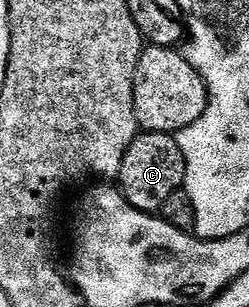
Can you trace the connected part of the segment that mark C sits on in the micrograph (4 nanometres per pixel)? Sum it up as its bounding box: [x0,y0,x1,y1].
[119,131,185,213]

